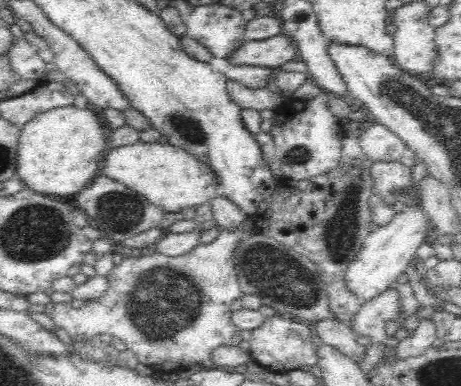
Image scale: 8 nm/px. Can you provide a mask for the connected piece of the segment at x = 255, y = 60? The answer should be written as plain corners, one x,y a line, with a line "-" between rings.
282,33
266,40
243,41
226,59
230,66
282,67
297,60
296,45

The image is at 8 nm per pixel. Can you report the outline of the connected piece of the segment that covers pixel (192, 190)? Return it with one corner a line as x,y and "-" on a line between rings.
139,140
134,144
108,149
102,158
100,172
132,189
166,213
177,213
210,202
218,188
218,179
208,164
192,157
184,149
157,142
145,143

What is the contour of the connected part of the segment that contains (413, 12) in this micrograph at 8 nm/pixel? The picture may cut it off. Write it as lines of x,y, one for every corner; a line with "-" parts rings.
422,1
402,4
390,13
388,23
396,26
392,36
392,56
396,60
395,66
414,75
429,81
433,70
433,59
436,57
434,48
434,27
429,25
430,9

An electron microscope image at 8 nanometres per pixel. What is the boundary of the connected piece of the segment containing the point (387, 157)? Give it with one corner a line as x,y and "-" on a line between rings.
371,122
371,126
359,131
360,147
370,162
398,162
408,150
404,141
390,132
383,124

